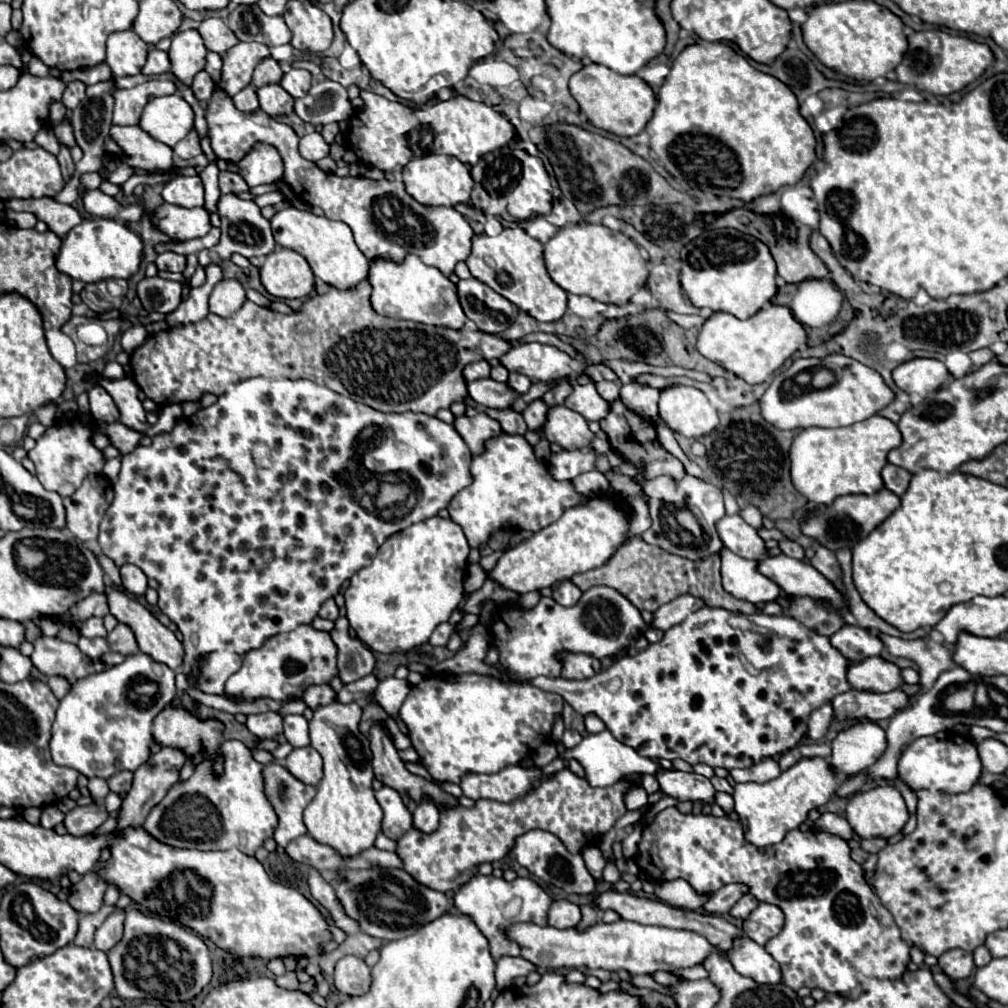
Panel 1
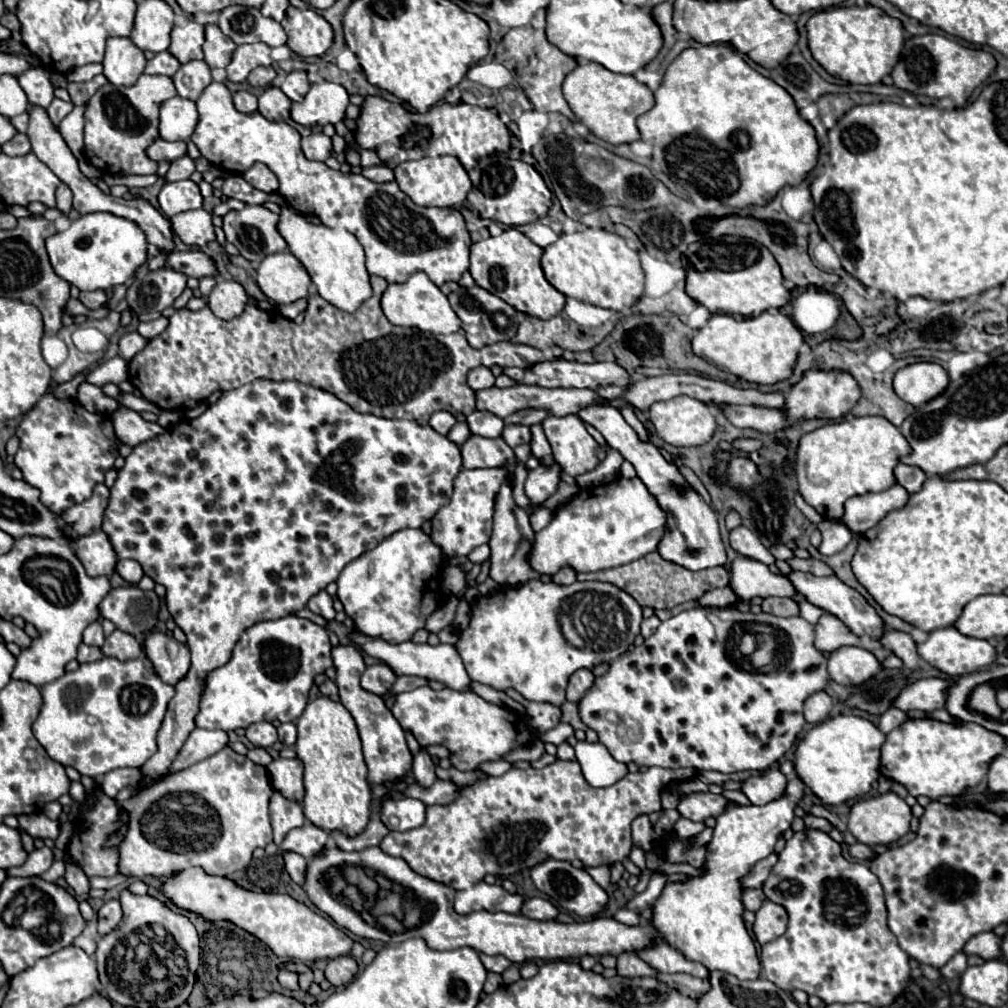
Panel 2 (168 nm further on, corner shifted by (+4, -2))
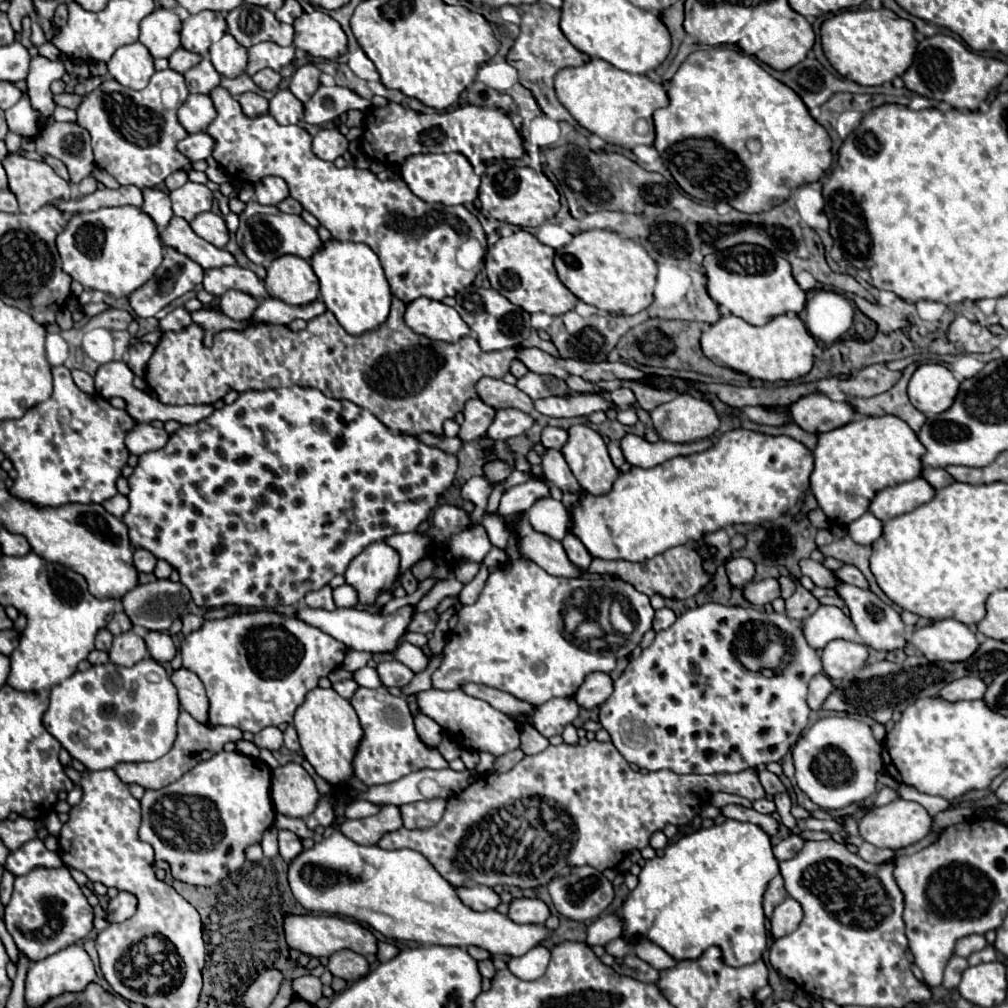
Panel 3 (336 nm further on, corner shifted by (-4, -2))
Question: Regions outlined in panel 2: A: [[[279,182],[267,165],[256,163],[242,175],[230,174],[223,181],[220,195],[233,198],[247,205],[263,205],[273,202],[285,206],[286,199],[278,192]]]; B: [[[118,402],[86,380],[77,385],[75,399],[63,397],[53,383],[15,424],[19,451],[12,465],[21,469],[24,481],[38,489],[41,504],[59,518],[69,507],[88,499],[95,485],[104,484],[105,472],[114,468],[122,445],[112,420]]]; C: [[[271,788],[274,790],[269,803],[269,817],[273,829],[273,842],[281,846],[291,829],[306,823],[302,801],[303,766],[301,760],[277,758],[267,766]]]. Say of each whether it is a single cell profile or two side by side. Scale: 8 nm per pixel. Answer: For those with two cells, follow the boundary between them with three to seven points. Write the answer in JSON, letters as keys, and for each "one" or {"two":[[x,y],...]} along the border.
{"A":{"two":[[242,175],[259,190],[277,192]]},"B":{"two":[[74,399],[78,400],[87,409],[93,409],[99,413],[109,412],[111,414]]},"C":{"two":[[274,792],[277,791],[286,798],[301,804]]}}

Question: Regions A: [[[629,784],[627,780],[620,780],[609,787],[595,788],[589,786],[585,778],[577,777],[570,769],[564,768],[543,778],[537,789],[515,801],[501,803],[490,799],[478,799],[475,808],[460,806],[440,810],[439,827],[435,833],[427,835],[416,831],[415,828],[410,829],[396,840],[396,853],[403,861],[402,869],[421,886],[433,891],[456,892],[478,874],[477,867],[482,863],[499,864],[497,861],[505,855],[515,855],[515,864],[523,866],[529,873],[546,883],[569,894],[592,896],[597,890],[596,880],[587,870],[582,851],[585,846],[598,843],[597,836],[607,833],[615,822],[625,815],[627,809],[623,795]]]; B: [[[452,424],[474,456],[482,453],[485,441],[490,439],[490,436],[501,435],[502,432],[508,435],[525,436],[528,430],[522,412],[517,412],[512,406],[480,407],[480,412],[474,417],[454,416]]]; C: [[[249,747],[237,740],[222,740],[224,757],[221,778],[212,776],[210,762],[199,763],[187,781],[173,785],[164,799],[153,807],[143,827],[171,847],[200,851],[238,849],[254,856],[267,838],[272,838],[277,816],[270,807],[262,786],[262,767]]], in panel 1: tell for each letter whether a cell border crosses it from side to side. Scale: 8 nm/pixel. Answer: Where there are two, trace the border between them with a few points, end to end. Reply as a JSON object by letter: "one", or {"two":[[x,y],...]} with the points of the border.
{"A":{"two":[[511,854],[509,850],[514,840],[533,828],[552,832],[570,850],[581,854]]},"B":{"two":[[480,411],[494,418],[499,423],[502,431]]},"C":"one"}

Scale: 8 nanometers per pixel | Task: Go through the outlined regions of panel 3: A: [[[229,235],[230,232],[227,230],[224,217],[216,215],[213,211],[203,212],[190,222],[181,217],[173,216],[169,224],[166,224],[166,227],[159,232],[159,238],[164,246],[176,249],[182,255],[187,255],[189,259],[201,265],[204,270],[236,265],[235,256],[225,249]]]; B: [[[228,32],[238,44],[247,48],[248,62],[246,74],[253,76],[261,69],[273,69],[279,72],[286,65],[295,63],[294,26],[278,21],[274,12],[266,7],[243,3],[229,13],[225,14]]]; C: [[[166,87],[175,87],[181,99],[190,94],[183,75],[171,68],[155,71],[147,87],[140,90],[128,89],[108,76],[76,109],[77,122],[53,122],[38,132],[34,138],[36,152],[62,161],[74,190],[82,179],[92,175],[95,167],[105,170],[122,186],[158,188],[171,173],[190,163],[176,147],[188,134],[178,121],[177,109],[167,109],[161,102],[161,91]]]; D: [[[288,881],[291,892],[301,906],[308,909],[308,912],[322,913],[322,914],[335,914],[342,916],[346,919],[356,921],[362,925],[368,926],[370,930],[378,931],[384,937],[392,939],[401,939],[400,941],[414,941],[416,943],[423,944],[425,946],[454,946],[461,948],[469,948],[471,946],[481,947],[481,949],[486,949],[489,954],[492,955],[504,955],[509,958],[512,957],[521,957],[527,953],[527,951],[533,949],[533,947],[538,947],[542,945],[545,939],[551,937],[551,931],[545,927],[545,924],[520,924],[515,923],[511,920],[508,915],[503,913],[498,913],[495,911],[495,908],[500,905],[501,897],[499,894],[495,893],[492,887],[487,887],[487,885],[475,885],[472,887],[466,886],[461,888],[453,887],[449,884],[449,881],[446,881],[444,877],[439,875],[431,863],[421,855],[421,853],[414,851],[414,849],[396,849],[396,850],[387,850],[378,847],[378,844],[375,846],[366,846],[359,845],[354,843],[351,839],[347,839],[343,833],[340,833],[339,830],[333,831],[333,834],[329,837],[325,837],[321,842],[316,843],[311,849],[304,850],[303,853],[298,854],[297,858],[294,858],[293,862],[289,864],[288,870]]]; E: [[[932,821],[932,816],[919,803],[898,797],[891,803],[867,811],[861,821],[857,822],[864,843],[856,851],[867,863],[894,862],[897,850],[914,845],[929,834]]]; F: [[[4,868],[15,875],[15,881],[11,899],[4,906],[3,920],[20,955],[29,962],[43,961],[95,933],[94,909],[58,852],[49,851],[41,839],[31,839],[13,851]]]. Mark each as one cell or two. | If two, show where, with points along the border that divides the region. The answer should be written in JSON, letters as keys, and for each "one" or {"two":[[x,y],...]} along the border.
{"A":{"two":[[189,222],[190,228],[199,236],[217,247],[224,248]]},"B":{"two":[[293,46],[281,45],[272,41],[262,41],[247,48]]},"C":{"two":[[75,122],[90,137],[91,152],[96,166]]},"D":{"two":[[456,888],[457,896],[470,908],[475,910],[494,910]]},"E":{"two":[[864,842],[891,848],[895,851]]},"F":{"two":[[64,866],[56,868],[36,867],[15,878]]}}

